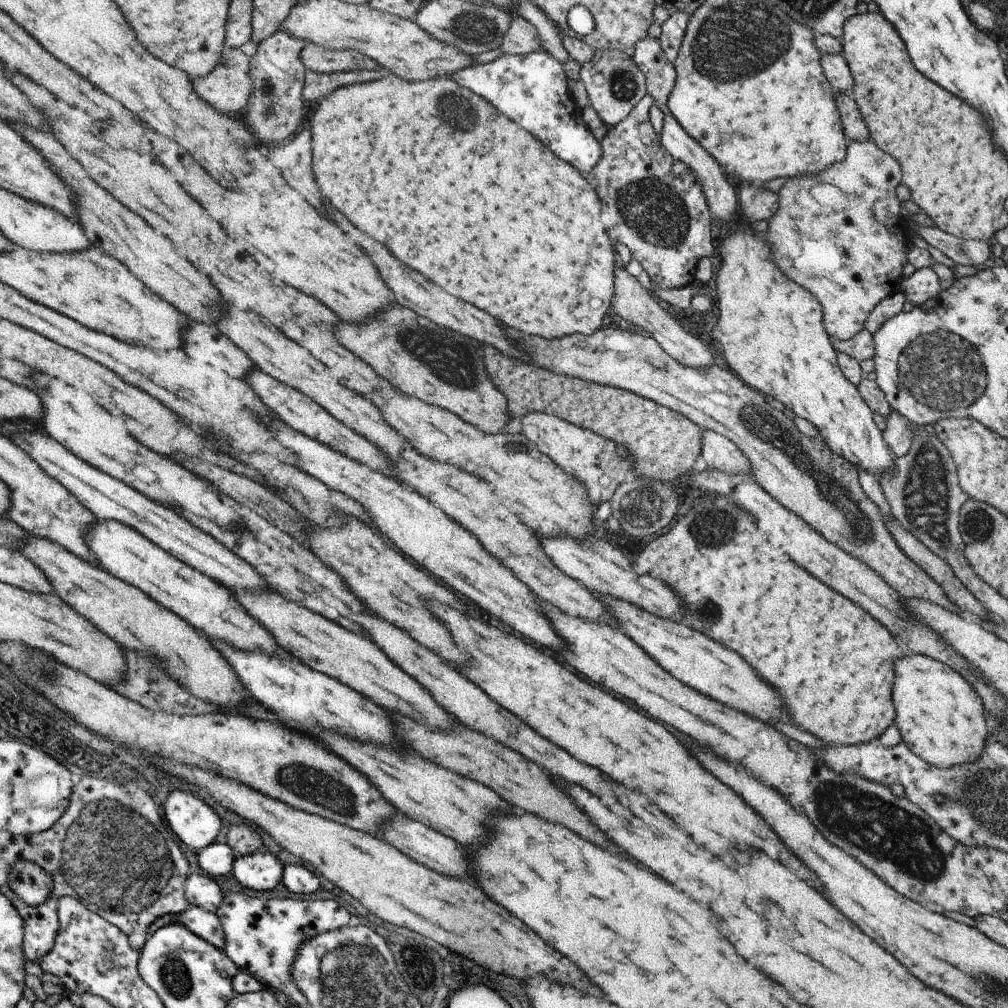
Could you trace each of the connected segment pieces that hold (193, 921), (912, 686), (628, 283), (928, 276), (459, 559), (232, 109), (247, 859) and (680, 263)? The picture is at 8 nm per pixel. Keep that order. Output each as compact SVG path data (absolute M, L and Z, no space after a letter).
M191 905L179 916L176 916L176 913L162 916L162 922L164 922L164 926L172 924L172 922L179 922L196 933L196 936L206 939L212 946L220 950L225 947L225 934L220 919L214 913L203 908Z
M907 651L904 657L895 660L894 666L892 700L895 706L895 719L893 724L901 732L901 737L908 748L911 748L916 756L939 769L976 762L992 736L989 734L991 723L983 705L984 700L980 698L975 688L959 672L926 655Z
M617 262L614 271L614 296L611 308L621 318L627 320L636 327L643 328L650 332L652 336L660 343L660 346L680 364L693 369L707 369L714 364L715 357L707 347L705 342L699 341L695 336L686 332L679 322L666 312L666 305L661 303L654 295L653 290L644 289L636 278L629 274L625 266Z
M932 267L921 268L901 282L901 291L914 306L924 304L942 290L939 278Z
M278 418L269 419L268 426L277 432L275 437L286 448L296 453L300 470L321 480L328 488L359 502L382 537L389 538L402 554L436 574L436 578L440 578L452 590L478 604L486 612L486 617L491 614L496 616L512 630L523 634L524 638L543 644L546 648L558 651L565 648L565 642L545 615L546 602L536 596L500 559L493 557L476 536L425 496L404 486L400 480L371 470L368 465L352 460L304 433L296 432Z
M226 47L218 66L208 76L194 77L192 82L201 99L208 101L217 111L237 114L246 108L254 84L251 77L251 58L238 48Z
M255 852L235 858L231 873L246 890L262 892L274 890L280 884L282 870L286 868L282 868L282 862L274 854Z
M646 93L642 100L630 111L628 116L625 116L618 124L608 129L605 137L601 140L602 156L598 161L598 164L592 170L585 174L586 180L592 185L592 188L596 191L598 198L601 202L601 221L607 228L607 233L614 243L622 242L626 244L630 249L632 258L635 258L640 262L642 268L649 275L651 282L655 289L677 289L692 285L695 279L695 270L698 261L703 256L712 256L714 254L714 237L717 235L711 212L703 191L703 186L698 182L694 172L683 175L676 175L672 173L672 164L674 164L672 155L662 146L659 139L659 134L656 134L652 123L650 123L650 114L648 110L652 108L652 104L655 104L655 100Z

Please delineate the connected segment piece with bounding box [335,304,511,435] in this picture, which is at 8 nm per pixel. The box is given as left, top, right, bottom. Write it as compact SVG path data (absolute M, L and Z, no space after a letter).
M400 304L384 308L366 323L340 322L335 335L394 389L448 409L482 432L504 434L511 419L506 395L492 382L483 361L483 351L474 346L470 337L438 326Z

